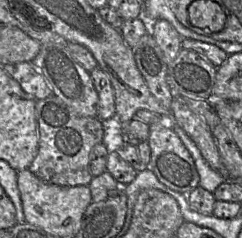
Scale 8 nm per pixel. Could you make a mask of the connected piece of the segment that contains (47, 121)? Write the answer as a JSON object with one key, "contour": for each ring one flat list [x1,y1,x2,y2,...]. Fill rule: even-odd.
{"contour":[[53,94,37,100,35,110,39,129,38,152,28,170,50,184,87,186,93,177,89,170,90,151,103,139,102,121,98,117,79,115]]}

